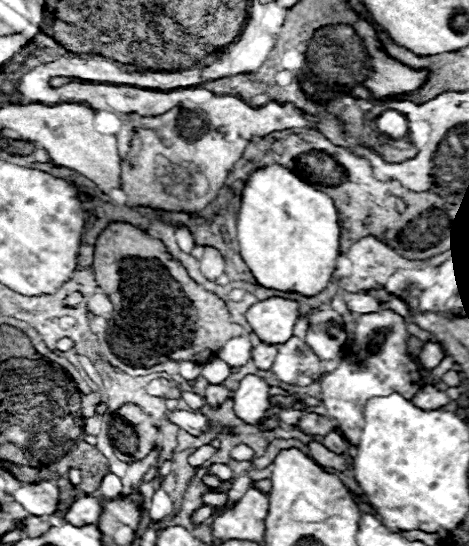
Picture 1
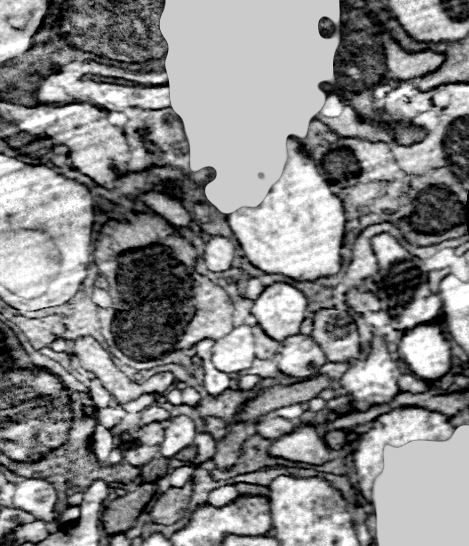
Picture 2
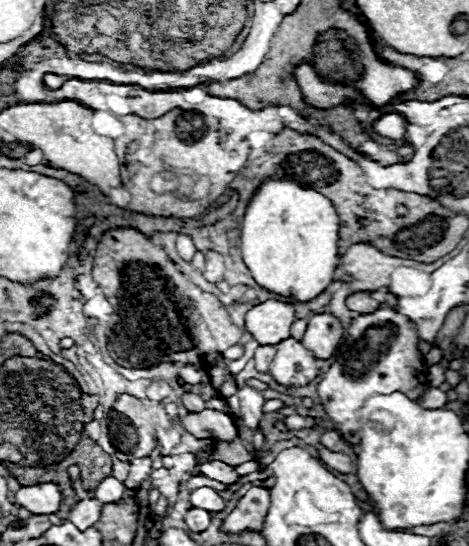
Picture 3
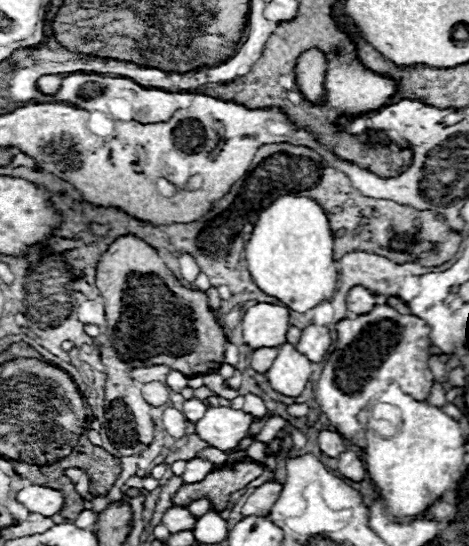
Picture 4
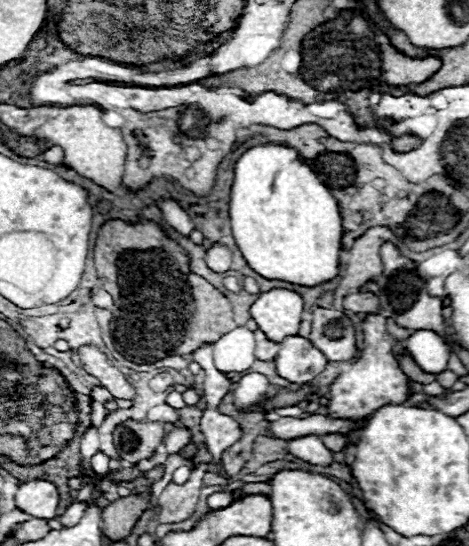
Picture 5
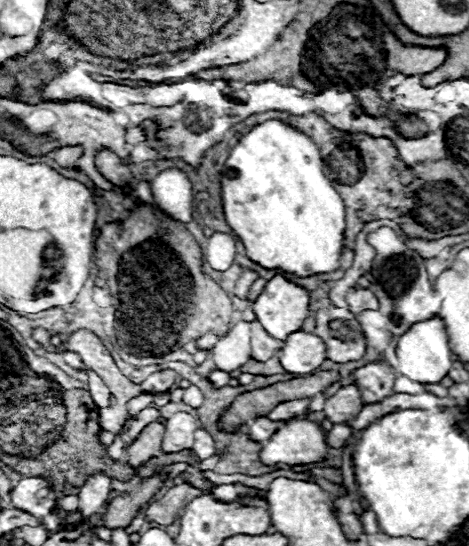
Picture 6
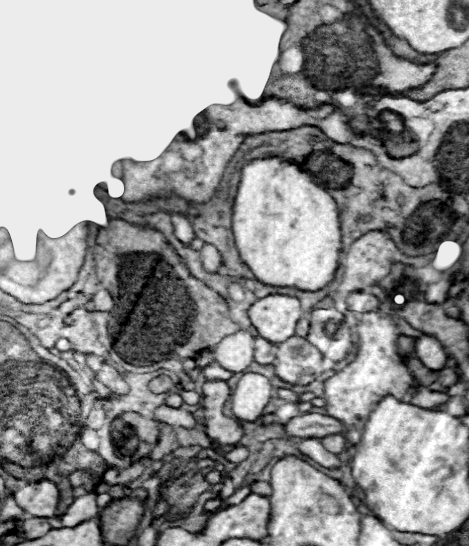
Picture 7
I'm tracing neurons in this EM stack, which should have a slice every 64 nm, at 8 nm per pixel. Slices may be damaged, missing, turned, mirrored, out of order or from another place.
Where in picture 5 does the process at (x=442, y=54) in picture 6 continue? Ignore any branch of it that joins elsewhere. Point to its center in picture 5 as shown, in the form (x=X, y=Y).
(x=399, y=71)

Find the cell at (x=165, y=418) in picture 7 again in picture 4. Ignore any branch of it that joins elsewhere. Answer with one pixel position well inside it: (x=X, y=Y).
(x=223, y=428)

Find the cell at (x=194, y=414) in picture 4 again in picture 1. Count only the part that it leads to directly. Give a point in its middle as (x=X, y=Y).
(x=196, y=403)

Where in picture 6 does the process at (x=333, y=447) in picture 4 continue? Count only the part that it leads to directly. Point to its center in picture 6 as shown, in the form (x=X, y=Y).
(x=338, y=437)

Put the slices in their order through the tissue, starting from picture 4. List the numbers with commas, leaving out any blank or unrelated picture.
4, 3, 1, 7, 5, 2, 6

